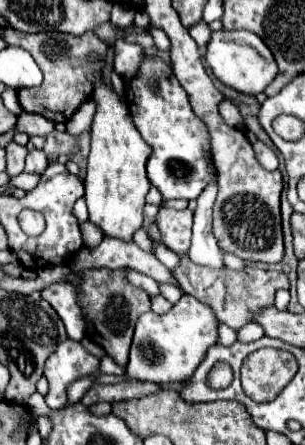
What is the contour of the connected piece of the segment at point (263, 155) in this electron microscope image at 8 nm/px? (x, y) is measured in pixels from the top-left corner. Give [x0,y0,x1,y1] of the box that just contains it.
[253,141,279,171]

